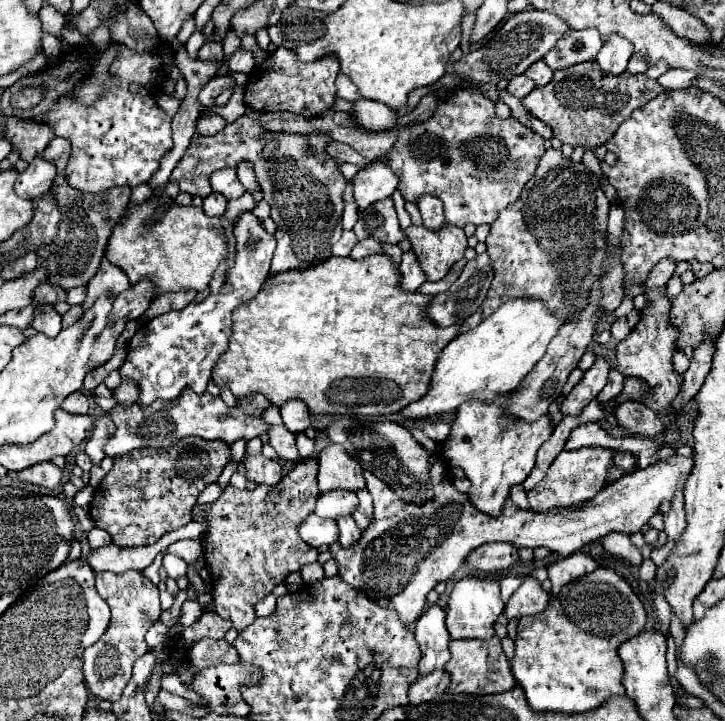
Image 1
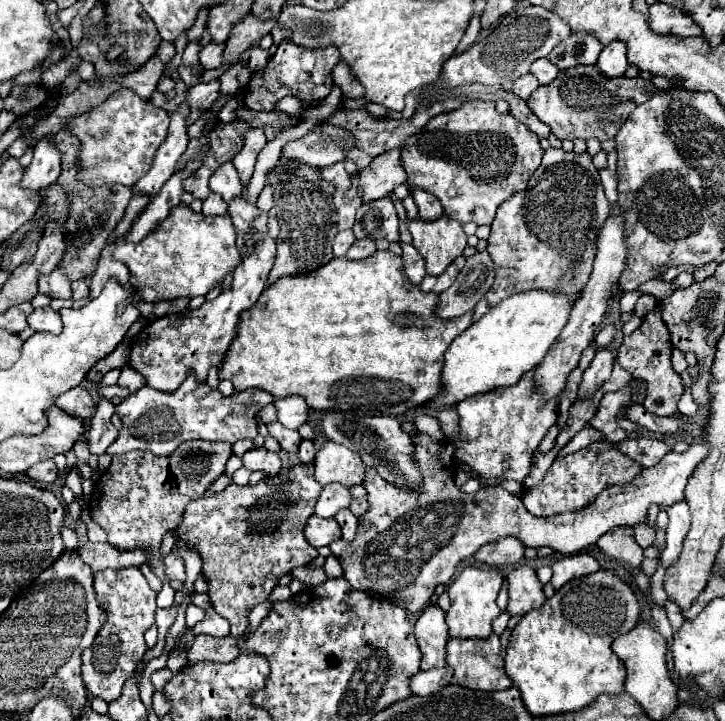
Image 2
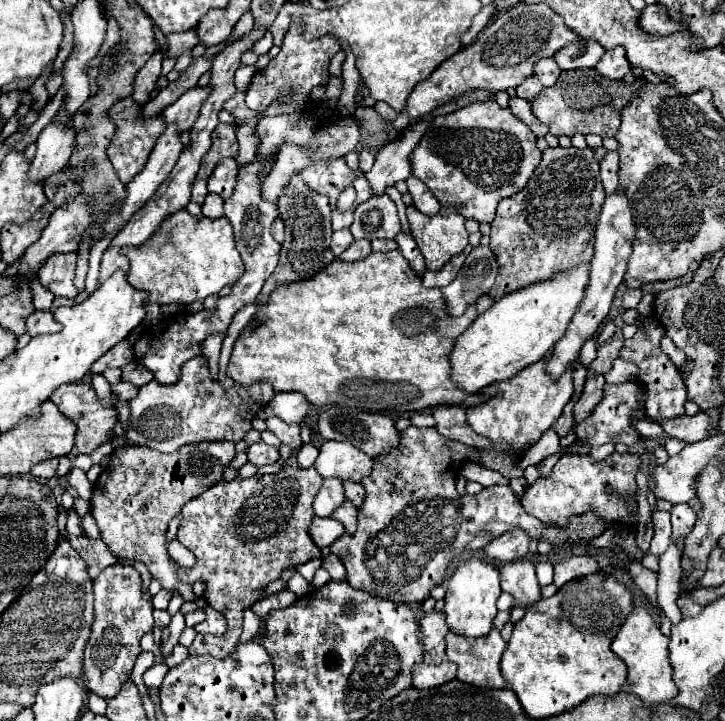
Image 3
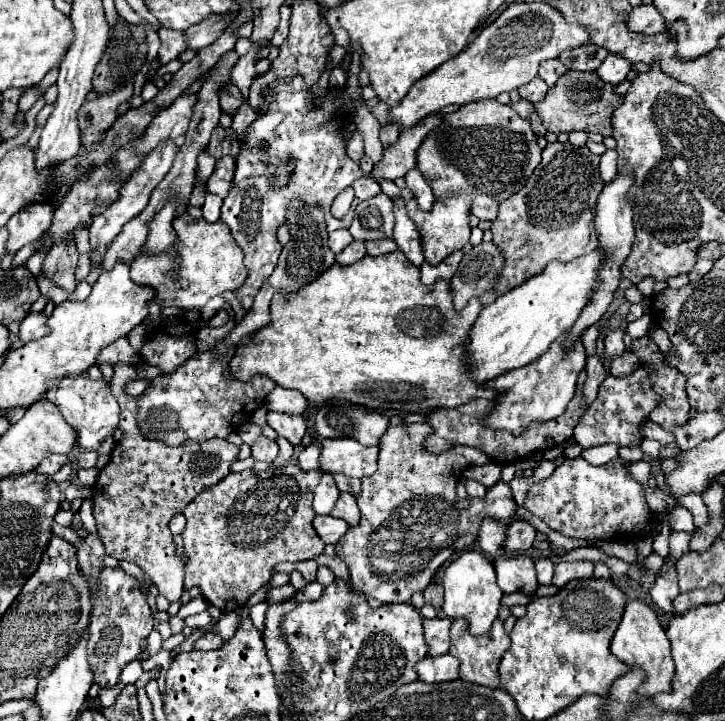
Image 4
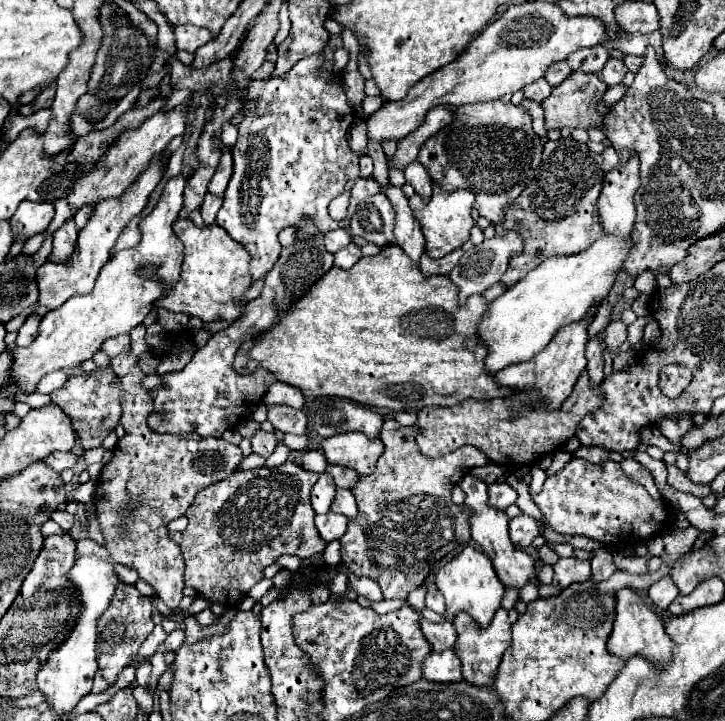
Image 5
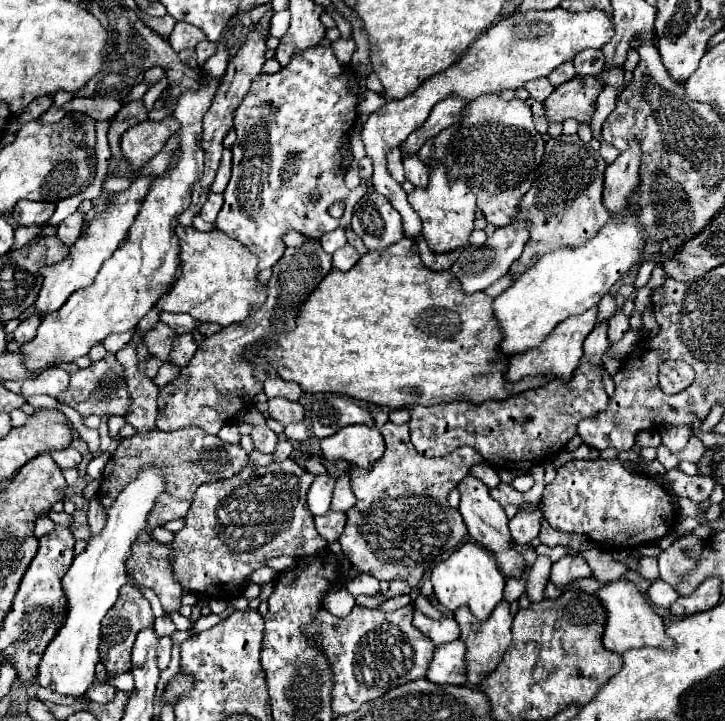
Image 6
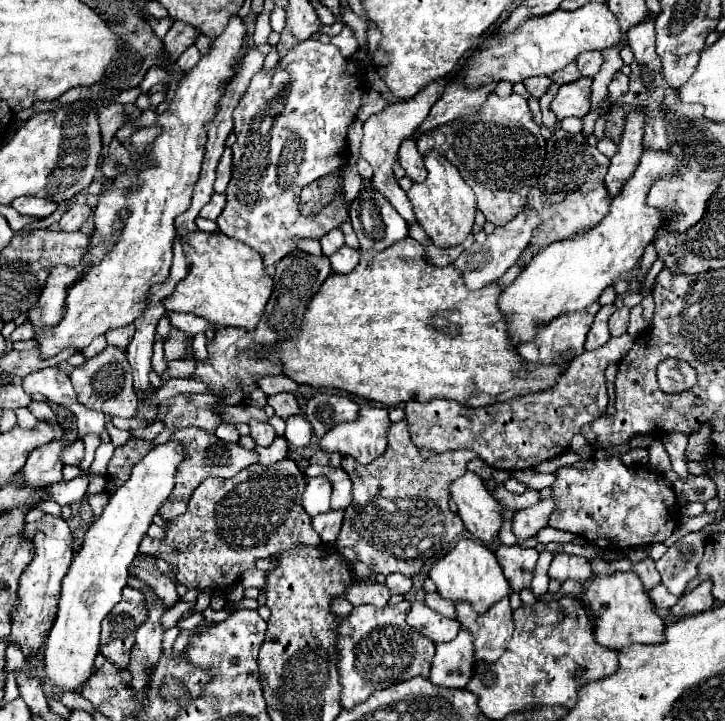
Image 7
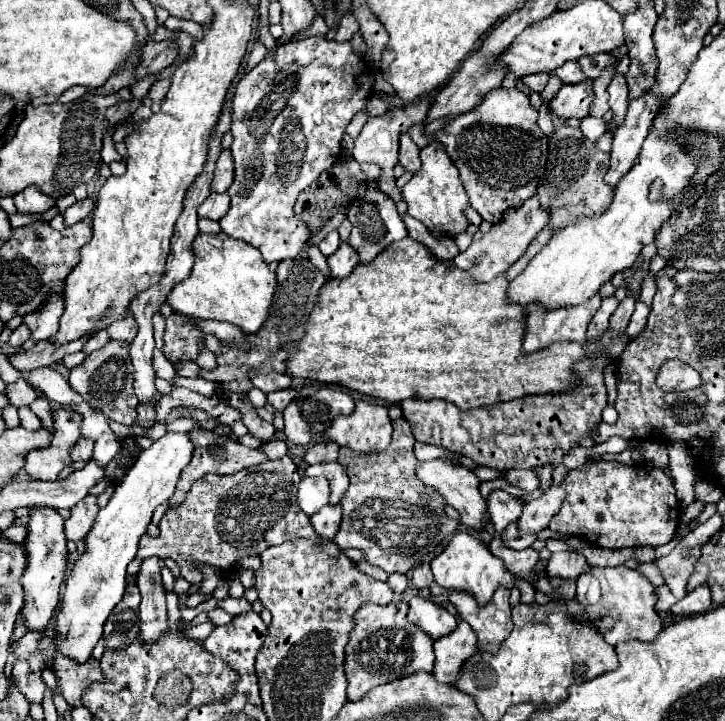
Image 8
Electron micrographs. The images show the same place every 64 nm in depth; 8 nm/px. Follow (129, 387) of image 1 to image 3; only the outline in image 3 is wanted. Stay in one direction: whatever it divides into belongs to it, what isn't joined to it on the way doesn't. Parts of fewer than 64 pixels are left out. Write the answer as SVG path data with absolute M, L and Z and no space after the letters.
M132 362L132 364L128 364L128 366L122 368L122 380L132 382L136 386L144 386L146 382L152 380L152 376L150 376L150 372L146 372L146 368L142 368L140 364Z

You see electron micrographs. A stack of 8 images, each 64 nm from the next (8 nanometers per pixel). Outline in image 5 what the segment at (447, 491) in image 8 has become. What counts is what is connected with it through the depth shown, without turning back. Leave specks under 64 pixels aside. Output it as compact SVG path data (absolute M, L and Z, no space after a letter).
M470 476L470 486L466 486L466 480L462 482L464 488L470 488L470 490L464 490L466 492L466 500L464 500L464 508L470 510L470 532L472 532L472 540L484 550L484 554L492 560L496 572L498 572L498 578L504 586L516 586L516 588L522 588L532 576L534 576L534 560L520 548L516 548L508 536L508 516L506 512L498 510L498 508L492 508L488 504L488 484Z

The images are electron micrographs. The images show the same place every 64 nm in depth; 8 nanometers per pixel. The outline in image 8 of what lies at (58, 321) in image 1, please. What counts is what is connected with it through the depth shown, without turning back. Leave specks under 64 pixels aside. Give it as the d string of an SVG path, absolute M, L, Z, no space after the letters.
M20 324L12 334L10 334L10 346L14 346L16 350L22 348L22 344L30 338L30 330L26 328L26 324Z

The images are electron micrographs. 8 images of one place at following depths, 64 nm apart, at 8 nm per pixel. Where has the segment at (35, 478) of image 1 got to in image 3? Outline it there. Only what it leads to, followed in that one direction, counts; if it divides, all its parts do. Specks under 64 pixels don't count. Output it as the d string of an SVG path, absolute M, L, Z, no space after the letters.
M50 458L50 460L44 460L44 462L36 464L36 466L30 470L30 474L32 474L34 478L42 478L42 480L48 480L48 478L52 478L52 476L56 474L58 462L60 462L60 458Z

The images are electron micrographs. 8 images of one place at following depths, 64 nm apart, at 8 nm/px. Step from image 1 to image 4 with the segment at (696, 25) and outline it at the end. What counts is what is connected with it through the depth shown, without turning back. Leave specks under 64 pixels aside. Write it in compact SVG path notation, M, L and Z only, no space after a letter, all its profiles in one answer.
M652 4L634 6L626 16L626 26L630 28L630 32L642 32L642 34L658 34L666 30L664 18Z

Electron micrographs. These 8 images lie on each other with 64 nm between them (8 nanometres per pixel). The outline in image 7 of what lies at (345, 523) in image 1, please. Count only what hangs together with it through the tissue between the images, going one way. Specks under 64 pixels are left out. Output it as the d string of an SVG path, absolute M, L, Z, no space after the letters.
M310 464L306 468L306 476L326 476L332 484L332 508L346 508L352 500L352 482L342 468L334 466L316 466Z

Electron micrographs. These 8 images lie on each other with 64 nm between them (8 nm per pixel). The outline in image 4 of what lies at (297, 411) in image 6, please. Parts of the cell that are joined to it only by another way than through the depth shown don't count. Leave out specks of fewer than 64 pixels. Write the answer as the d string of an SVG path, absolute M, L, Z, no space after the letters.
M268 412L268 426L276 430L278 436L284 436L290 444L300 444L302 436L306 434L306 420L304 416L286 416L284 412Z

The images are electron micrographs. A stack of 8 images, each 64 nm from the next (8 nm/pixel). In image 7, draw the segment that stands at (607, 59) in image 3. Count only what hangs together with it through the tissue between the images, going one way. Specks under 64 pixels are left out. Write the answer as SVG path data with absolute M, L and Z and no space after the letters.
M616 72L614 74L614 80L610 84L610 104L614 106L616 104L616 98L620 98L622 94L626 94L626 88L628 88L628 76L624 76L622 72Z

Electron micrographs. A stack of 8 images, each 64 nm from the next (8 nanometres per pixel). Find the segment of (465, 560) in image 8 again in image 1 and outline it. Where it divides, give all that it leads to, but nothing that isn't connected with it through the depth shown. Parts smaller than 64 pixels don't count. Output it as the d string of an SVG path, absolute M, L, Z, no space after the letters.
M464 576L454 584L450 594L450 610L446 614L446 628L450 638L482 638L494 636L494 622L504 612L504 602L500 600L500 582L496 578Z

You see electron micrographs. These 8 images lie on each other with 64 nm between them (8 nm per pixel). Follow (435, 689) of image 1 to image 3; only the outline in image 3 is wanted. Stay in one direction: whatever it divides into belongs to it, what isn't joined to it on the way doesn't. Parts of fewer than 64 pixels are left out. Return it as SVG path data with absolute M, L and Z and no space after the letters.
M444 660L442 664L416 664L412 670L416 688L434 688L456 678L456 664Z

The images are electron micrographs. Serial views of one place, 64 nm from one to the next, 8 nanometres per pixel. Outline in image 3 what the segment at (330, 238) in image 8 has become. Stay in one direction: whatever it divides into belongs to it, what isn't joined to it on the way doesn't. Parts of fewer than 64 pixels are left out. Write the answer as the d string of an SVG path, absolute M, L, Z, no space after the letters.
M338 230L338 232L334 232L334 236L332 236L332 252L334 252L334 256L340 256L346 248L348 248L348 244L352 242L354 238L352 238L352 234L350 234L350 230Z

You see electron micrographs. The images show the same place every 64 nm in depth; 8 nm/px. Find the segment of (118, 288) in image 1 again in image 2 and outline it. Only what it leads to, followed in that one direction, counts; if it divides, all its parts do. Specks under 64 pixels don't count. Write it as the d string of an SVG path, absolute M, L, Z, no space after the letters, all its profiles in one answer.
M110 244L108 248L102 250L102 256L100 256L100 260L98 260L98 270L96 270L96 274L94 274L94 278L92 278L92 284L90 284L90 296L92 296L92 298L96 298L98 292L102 292L104 284L106 284L112 276L118 278L122 284L128 286L128 276L130 276L130 272L128 272L126 264L122 264L122 262L118 262L118 260L112 258L114 248L116 248L116 244Z

